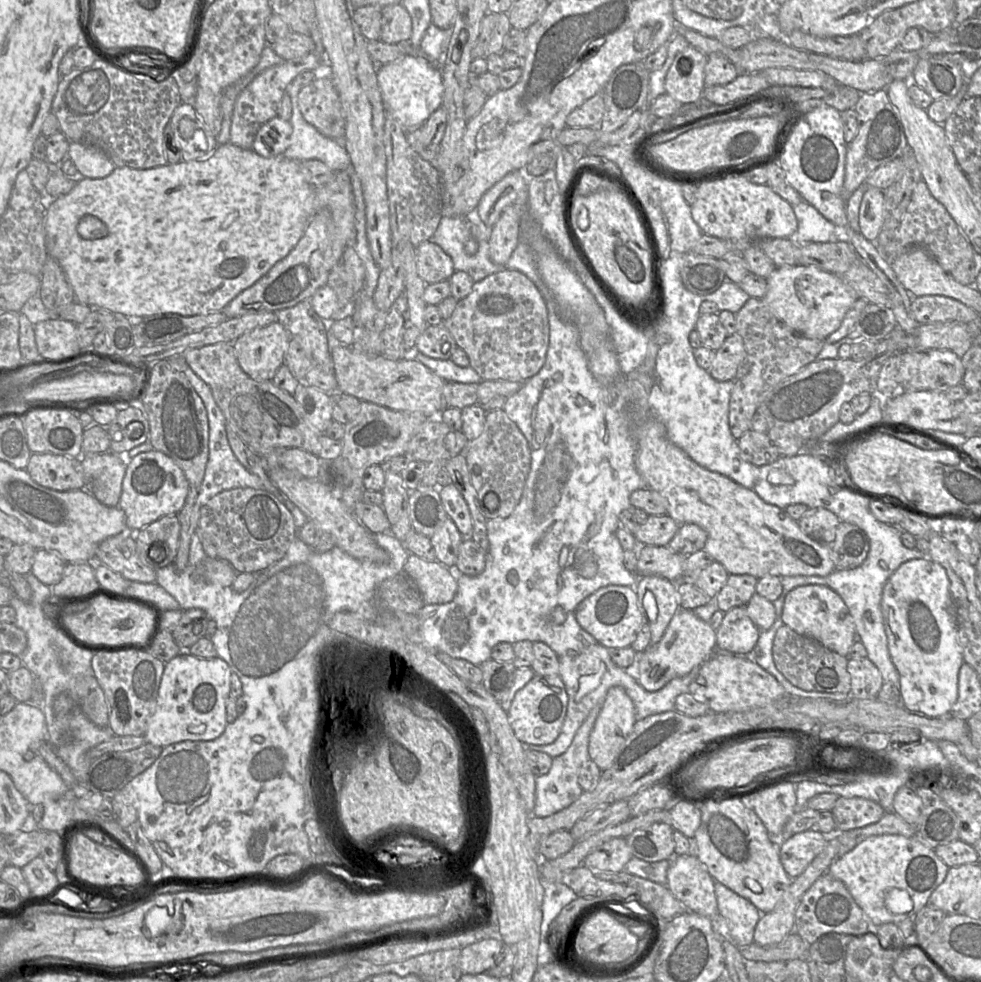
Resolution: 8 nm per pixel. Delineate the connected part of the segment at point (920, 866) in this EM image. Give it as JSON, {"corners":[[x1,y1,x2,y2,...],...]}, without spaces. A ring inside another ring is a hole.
{"corners":[[886,834,866,838,854,849,838,857,827,873,844,883,872,926,878,927,914,918,917,912,928,905,930,895,944,881,948,870,949,867,935,854,934,849,916,836],[892,889,908,893,913,902,910,912,892,914,888,911,885,897]]}

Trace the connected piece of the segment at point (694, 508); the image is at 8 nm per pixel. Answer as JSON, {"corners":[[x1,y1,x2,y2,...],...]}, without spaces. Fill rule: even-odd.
{"corners":[[649,418,647,421,636,427,635,466,641,477,644,479,646,487,656,493,665,502,666,515,670,516,679,525,695,524,706,531,707,541,703,550,710,554,714,561,722,564,729,574,749,574,757,579,764,576,827,576,836,569,828,551,827,544,820,543,806,535,799,527,798,522,793,520,785,509,766,503,756,492,739,485,724,475,709,471,698,465,681,448,668,439,664,425,655,418]]}

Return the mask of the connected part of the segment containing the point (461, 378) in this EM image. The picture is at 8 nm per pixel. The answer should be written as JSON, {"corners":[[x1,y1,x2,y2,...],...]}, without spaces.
{"corners":[[416,349,412,351,407,350,407,357,421,362,447,382,480,383,483,381,471,366,460,367,451,359,432,358]]}

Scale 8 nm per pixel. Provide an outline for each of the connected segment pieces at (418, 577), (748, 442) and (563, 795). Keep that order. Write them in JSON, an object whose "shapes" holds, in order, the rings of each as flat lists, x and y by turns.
{"shapes":[[[409,554,403,573,414,582,425,604,451,602,457,592,457,581,448,568,437,560,426,561]],[[751,429,745,432,737,443,741,458,755,466,771,464,781,456,767,433,759,433]],[[598,704,590,711,577,730,568,749,560,756,553,758,549,772,542,776,536,776,535,806,532,815,540,818,548,817,571,805,582,794,583,790,578,783,579,771,582,764,590,759,588,753,589,737,601,707,602,704]]]}

